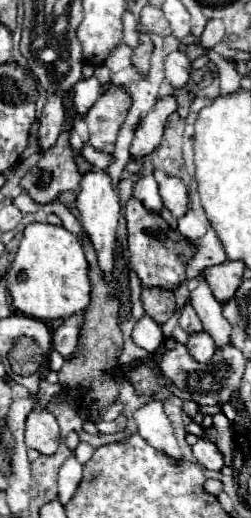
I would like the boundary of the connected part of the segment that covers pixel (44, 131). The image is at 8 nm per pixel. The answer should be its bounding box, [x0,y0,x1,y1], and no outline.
[38,94,64,154]

